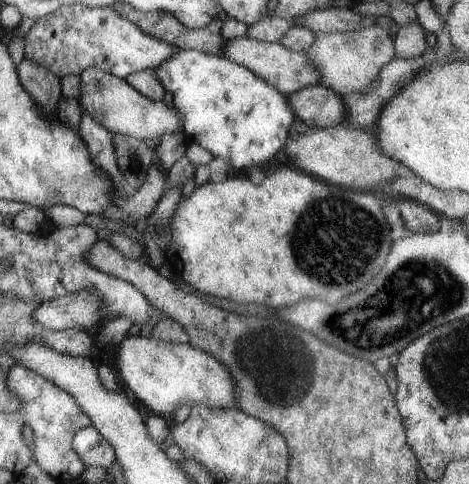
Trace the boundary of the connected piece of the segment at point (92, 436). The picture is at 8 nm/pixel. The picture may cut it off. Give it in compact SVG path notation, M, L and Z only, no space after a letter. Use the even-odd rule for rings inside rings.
M91 424L76 432L72 446L86 467L108 468L117 460L114 449Z

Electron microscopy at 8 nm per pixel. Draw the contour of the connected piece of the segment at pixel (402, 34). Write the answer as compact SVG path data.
M417 20L414 22L404 22L404 26L400 26L398 31L393 34L394 49L397 58L408 59L422 56L428 49L426 45L426 31L422 24Z

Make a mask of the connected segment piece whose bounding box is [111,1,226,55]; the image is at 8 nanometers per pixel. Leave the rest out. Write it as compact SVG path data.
M114 3L111 8L119 16L136 24L142 32L168 42L178 49L192 49L210 55L221 55L226 44L222 36L223 21L215 18L204 28L185 28L172 14L166 12L141 12L127 3Z

